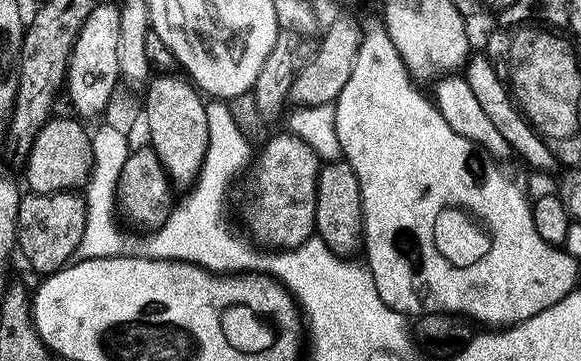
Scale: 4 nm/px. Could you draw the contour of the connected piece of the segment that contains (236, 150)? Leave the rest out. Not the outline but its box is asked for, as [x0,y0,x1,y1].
[151,99,253,270]

